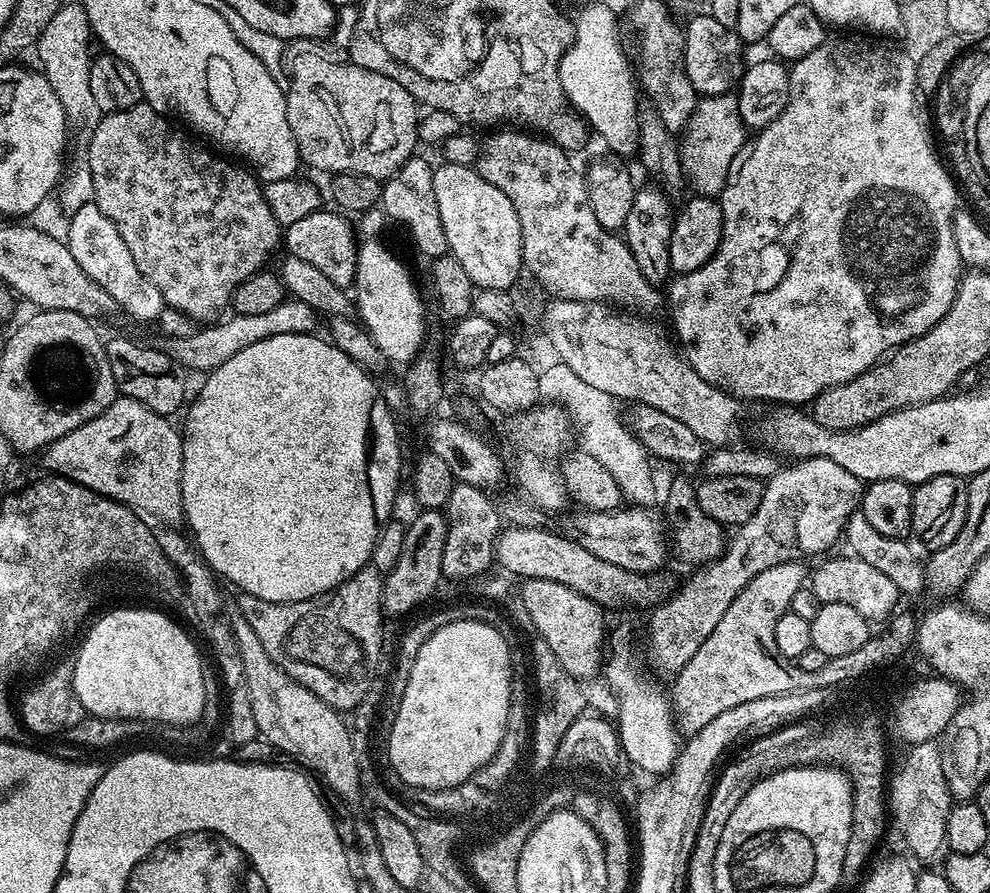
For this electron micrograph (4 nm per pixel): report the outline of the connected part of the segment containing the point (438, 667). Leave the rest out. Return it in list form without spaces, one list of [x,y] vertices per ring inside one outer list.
[[[455,620],[434,630],[422,642],[412,660],[406,686],[399,693],[400,705],[388,732],[388,760],[409,789],[421,788],[423,784],[436,788],[436,784],[456,784],[456,780],[465,783],[476,764],[492,760],[492,748],[500,744],[504,713],[508,712],[508,682],[514,665],[508,643],[487,620]]]

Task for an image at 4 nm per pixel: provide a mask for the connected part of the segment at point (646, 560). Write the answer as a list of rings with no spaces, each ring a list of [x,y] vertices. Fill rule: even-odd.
[[[621,506],[615,512],[577,511],[577,516],[569,522],[566,534],[578,541],[590,554],[602,558],[602,562],[614,562],[622,570],[656,574],[664,564],[664,555],[669,555],[666,543],[666,524],[652,508],[627,508]]]

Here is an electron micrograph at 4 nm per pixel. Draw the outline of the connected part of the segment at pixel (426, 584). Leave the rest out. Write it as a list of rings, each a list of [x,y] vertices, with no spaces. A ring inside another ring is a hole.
[[[421,510],[418,518],[414,518],[414,522],[406,525],[402,554],[384,577],[382,606],[385,617],[404,616],[407,612],[414,611],[419,604],[426,603],[435,594],[436,587],[444,576],[442,550],[446,546],[447,529],[448,522],[444,519],[443,511],[440,510]]]

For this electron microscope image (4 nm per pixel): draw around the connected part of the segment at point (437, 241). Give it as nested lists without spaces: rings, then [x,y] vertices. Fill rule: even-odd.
[[[413,154],[394,175],[383,181],[379,207],[389,221],[397,220],[402,227],[408,228],[422,255],[435,258],[449,253],[446,230],[442,230],[442,218],[438,214],[438,204],[434,202],[434,168],[420,154]]]

